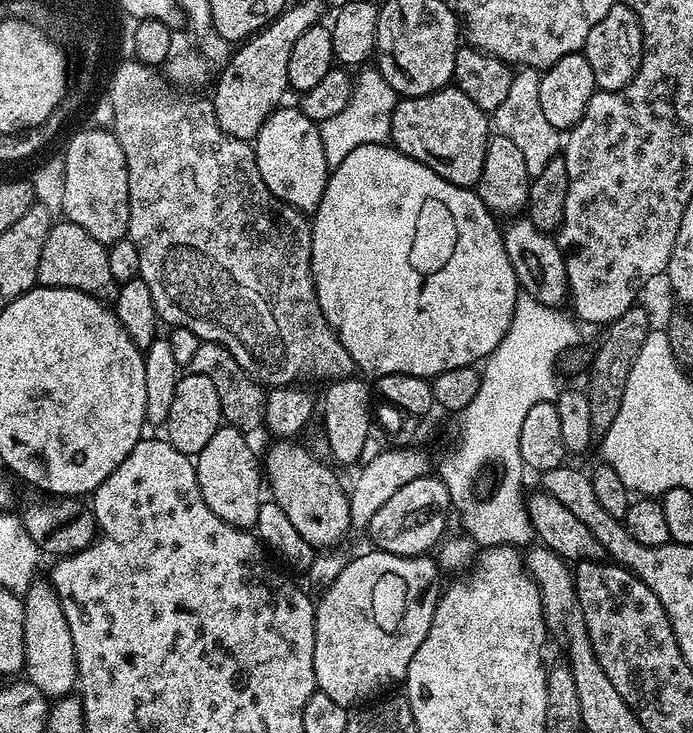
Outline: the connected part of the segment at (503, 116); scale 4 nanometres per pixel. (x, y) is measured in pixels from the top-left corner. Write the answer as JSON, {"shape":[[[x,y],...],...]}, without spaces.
{"shape":[[[520,68],[513,75],[510,91],[502,101],[502,106],[498,106],[490,116],[495,131],[510,138],[518,146],[519,152],[523,153],[523,161],[526,162],[526,170],[531,177],[542,174],[542,170],[546,170],[546,162],[550,162],[562,152],[561,129],[550,126],[550,121],[542,110],[538,95],[540,77],[541,73],[535,68]]]}

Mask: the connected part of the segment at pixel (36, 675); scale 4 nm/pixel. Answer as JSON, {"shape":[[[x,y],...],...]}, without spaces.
{"shape":[[[47,579],[32,581],[28,591],[23,593],[24,629],[26,630],[26,658],[24,672],[28,683],[38,686],[49,698],[67,696],[77,687],[76,655],[74,638],[70,638],[70,626],[66,614],[62,614],[62,602]]]}

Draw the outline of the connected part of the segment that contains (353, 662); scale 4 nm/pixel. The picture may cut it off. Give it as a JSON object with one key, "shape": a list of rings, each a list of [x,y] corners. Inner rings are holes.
{"shape":[[[379,550],[371,551],[364,552],[361,556],[354,557],[353,560],[349,559],[345,563],[342,574],[338,574],[338,578],[334,578],[334,582],[323,589],[324,597],[318,600],[316,604],[316,629],[314,630],[314,678],[316,679],[316,686],[319,691],[326,693],[329,698],[334,698],[334,702],[345,706],[356,706],[361,702],[371,701],[373,698],[384,694],[379,694],[379,692],[386,691],[391,684],[396,684],[399,680],[400,683],[407,681],[410,658],[414,658],[415,652],[418,651],[418,646],[422,646],[422,638],[426,638],[426,634],[430,630],[432,619],[434,618],[434,610],[437,602],[440,601],[442,591],[440,568],[431,560],[433,558],[431,555],[399,556],[398,554],[390,554]]]}

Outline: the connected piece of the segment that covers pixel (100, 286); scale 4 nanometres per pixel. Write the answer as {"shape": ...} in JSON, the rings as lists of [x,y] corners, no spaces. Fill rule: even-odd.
{"shape":[[[66,219],[52,225],[46,246],[42,246],[42,258],[38,258],[36,282],[45,288],[82,290],[82,294],[90,294],[105,302],[115,301],[118,287],[114,274],[110,274],[110,258],[105,244],[90,238],[82,226]]]}

